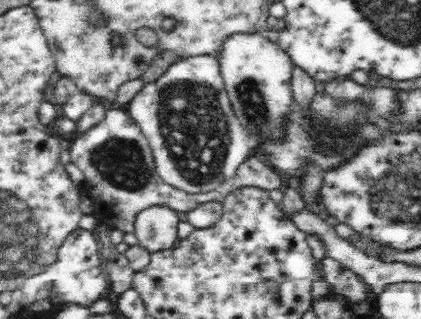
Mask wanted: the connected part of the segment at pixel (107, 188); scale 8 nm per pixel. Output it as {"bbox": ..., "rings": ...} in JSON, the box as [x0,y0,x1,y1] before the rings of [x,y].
{"bbox":[69,106,282,232],"rings":[[[111,106],[104,119],[89,125],[85,132],[74,137],[69,149],[71,162],[84,173],[83,193],[87,197],[88,207],[99,224],[109,229],[122,232],[134,231],[135,215],[154,205],[165,205],[175,212],[188,213],[206,202],[224,203],[237,189],[258,187],[266,192],[278,189],[282,177],[260,159],[250,157],[237,169],[236,175],[226,180],[214,191],[188,194],[176,190],[174,186],[164,183],[157,175],[153,155],[146,136],[141,129],[119,107]]]}

